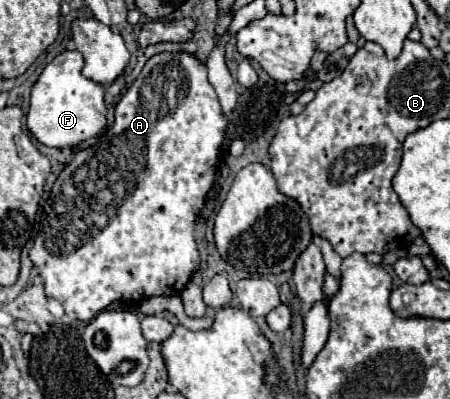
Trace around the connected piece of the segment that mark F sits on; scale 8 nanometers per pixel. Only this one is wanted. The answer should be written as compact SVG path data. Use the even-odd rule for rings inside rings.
M65 50L49 62L31 88L31 104L27 112L29 132L49 148L75 148L87 138L97 136L107 126L107 108L103 102L105 88L81 74L85 66L77 50Z

